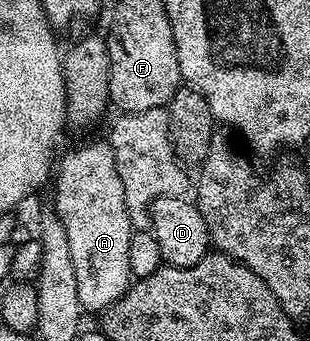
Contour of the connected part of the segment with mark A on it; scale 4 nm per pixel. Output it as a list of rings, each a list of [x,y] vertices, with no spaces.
[[[106,138],[95,139],[92,143],[83,143],[80,147],[75,147],[72,151],[67,151],[63,155],[63,160],[58,160],[57,170],[53,175],[53,184],[55,183],[55,204],[53,210],[58,215],[59,220],[65,225],[65,237],[69,237],[69,250],[73,252],[73,273],[77,273],[77,297],[79,298],[79,306],[84,312],[96,311],[102,313],[115,304],[122,295],[127,292],[133,282],[133,276],[129,269],[129,241],[133,234],[131,218],[125,209],[125,189],[121,185],[121,177],[117,173],[117,165],[115,158],[111,152],[111,144]]]

